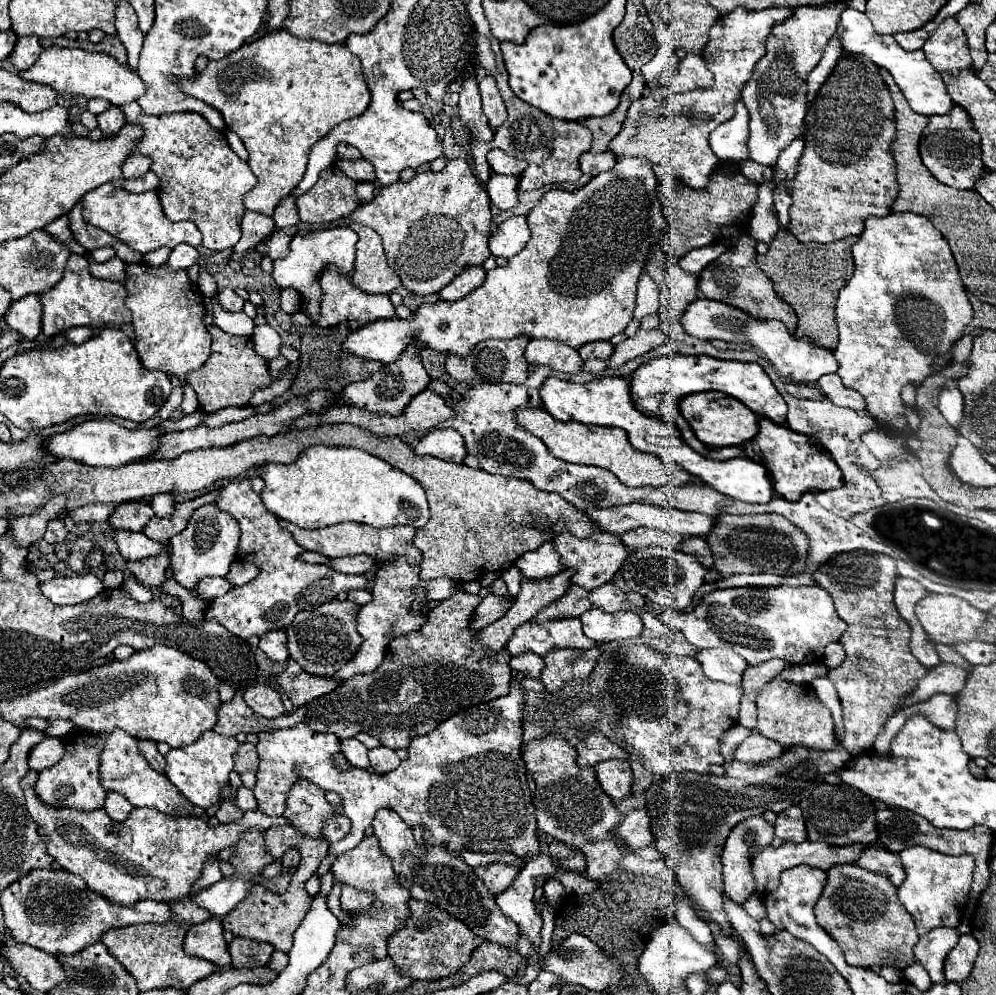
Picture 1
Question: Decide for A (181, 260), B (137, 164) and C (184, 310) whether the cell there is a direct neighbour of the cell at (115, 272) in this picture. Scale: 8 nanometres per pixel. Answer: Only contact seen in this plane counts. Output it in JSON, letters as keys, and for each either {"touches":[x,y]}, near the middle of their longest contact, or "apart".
{"A":"apart","B":"apart","C":{"touches":[125,273]}}

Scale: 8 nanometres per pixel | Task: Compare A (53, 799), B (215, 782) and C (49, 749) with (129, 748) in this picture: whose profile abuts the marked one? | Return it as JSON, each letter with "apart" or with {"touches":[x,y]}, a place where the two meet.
{"A":{"touches":[99,764]},"B":{"touches":[177,789]},"C":"apart"}

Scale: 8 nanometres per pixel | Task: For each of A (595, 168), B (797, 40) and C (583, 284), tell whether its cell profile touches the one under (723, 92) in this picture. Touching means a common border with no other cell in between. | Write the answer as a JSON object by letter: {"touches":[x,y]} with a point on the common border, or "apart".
{"A":{"touches":[612,153]},"B":{"touches":[765,50]},"C":{"touches":[647,159]}}

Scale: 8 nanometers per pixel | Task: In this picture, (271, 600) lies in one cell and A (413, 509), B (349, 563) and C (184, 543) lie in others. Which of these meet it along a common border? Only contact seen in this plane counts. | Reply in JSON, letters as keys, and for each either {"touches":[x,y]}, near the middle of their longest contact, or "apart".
{"A":{"touches":[263,502]},"B":{"touches":[343,572]},"C":{"touches":[237,525]}}

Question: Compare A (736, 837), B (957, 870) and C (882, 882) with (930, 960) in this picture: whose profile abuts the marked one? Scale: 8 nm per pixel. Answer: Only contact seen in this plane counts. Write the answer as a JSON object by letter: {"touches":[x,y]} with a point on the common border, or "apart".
{"A":"apart","B":{"touches":[938,927]},"C":{"touches":[913,948]}}

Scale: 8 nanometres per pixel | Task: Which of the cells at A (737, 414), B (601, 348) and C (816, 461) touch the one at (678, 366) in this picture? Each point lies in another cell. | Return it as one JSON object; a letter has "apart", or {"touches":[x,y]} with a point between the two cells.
{"A":{"touches":[727,395]},"B":"apart","C":{"touches":[772,421]}}

